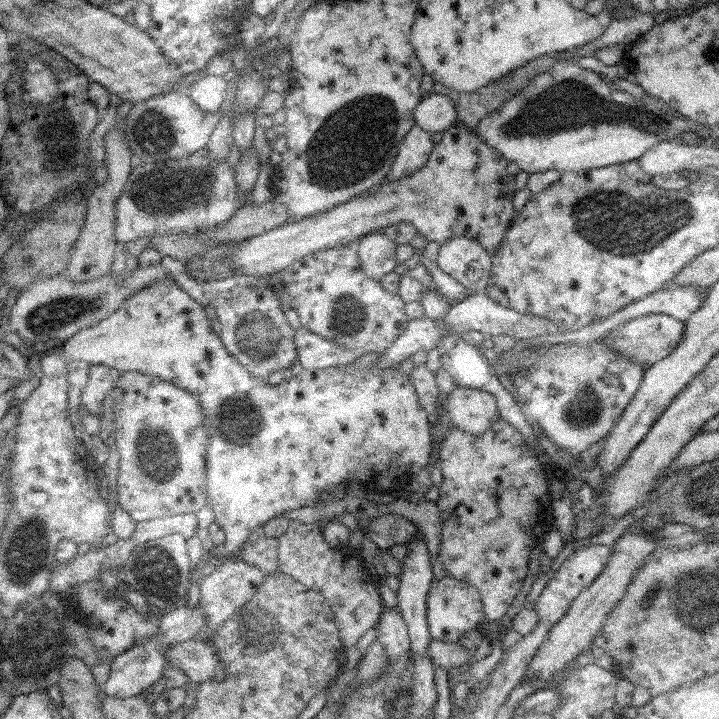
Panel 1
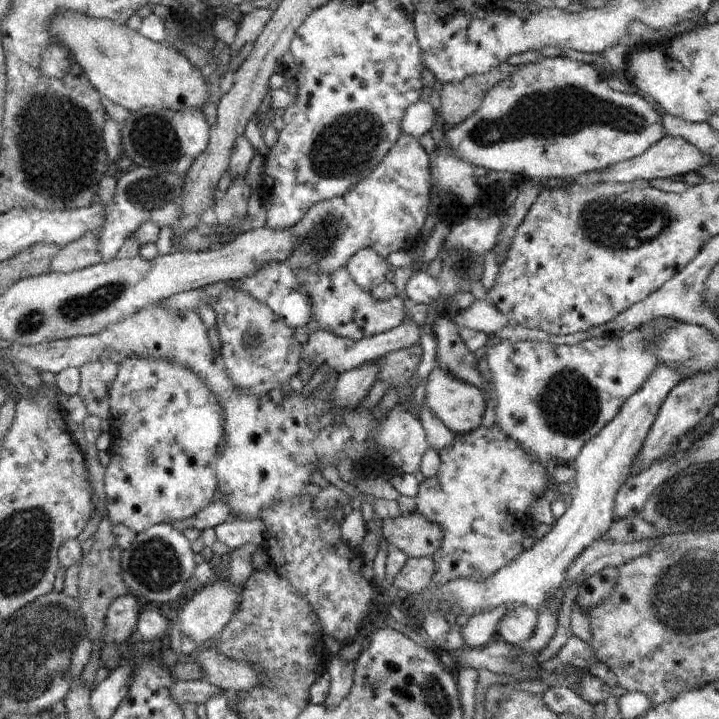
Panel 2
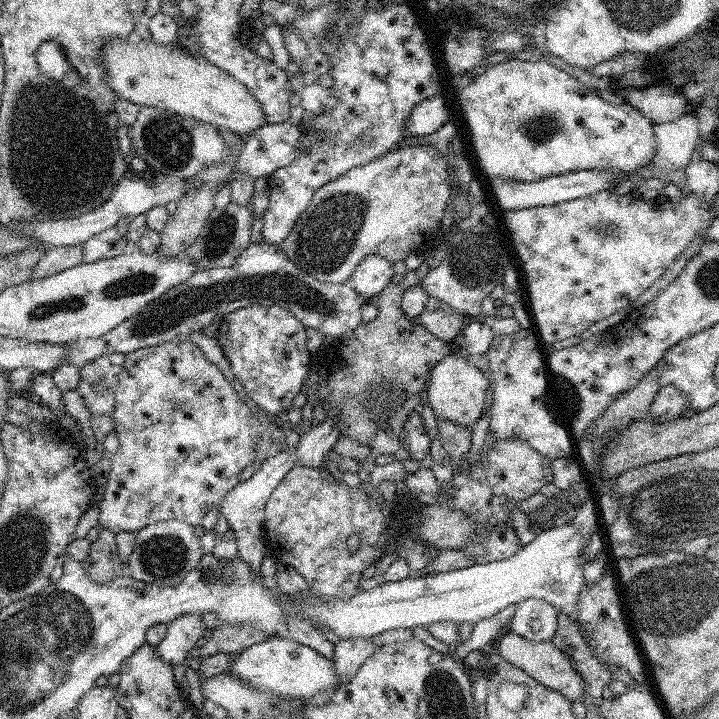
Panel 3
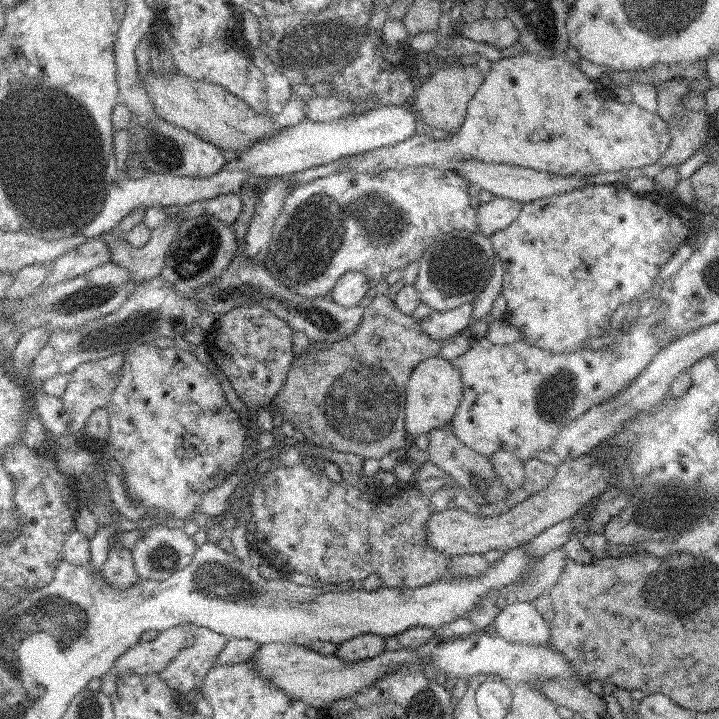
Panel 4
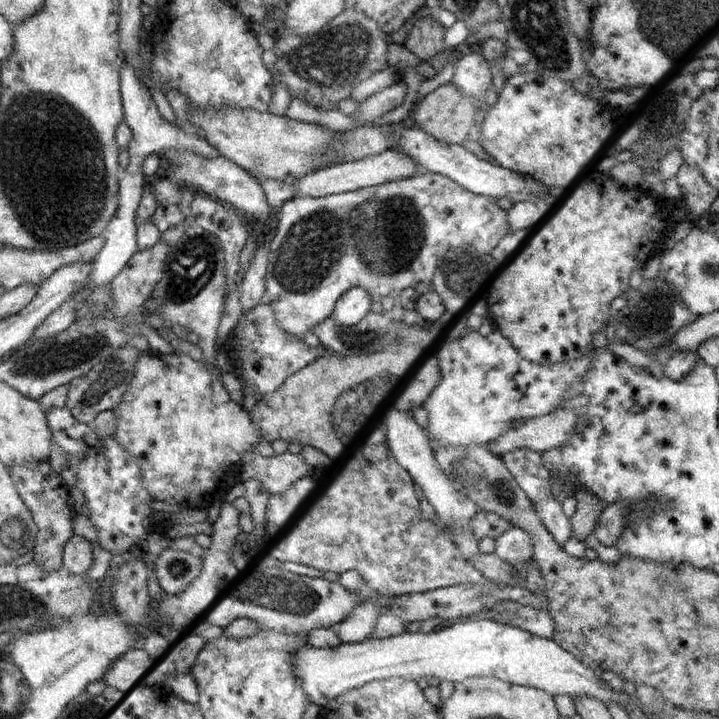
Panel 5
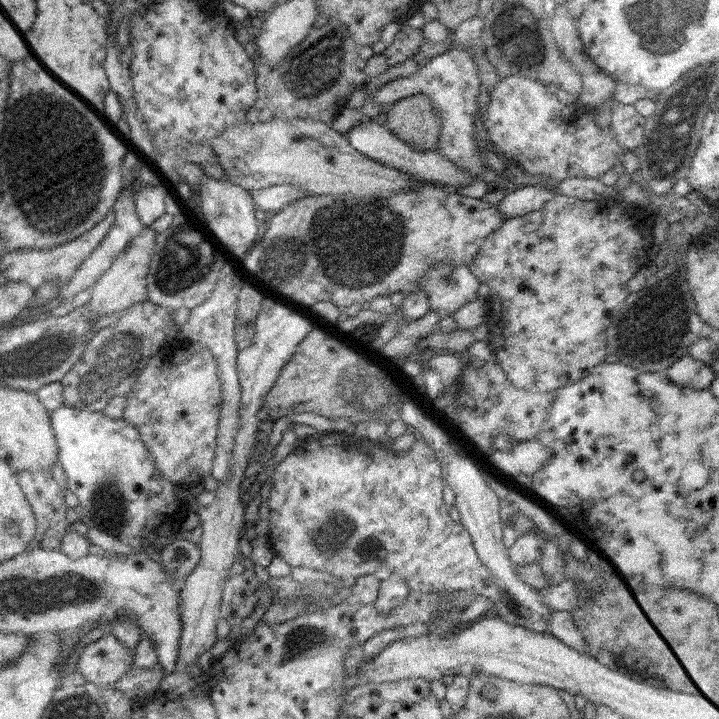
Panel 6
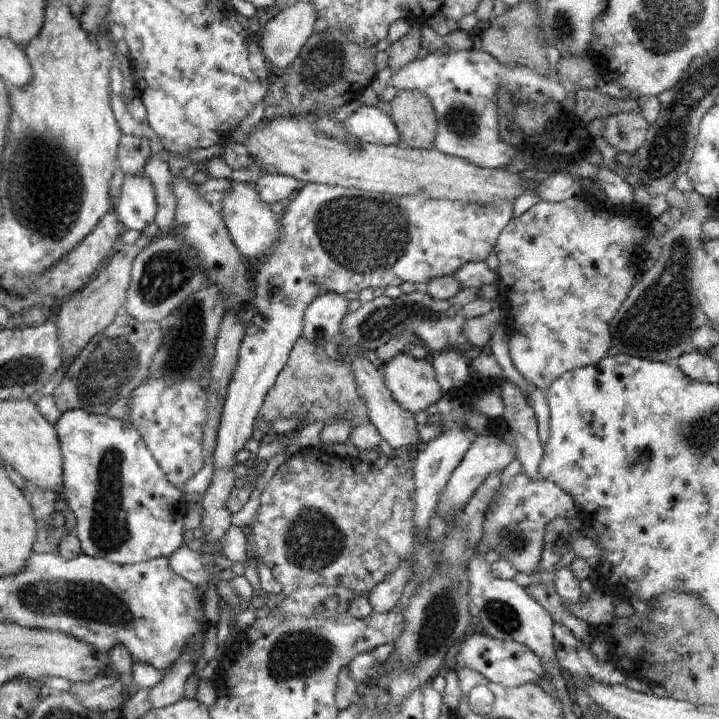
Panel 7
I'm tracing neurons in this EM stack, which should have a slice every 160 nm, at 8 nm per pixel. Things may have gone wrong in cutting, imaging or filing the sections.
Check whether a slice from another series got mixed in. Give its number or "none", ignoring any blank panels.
none

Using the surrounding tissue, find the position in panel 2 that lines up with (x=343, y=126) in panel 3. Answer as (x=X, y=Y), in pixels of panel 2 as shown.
(x=325, y=133)

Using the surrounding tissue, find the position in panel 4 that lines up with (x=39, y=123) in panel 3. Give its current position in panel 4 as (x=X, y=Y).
(x=34, y=125)

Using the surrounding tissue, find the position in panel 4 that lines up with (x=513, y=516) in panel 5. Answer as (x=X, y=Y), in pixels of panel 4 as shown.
(x=523, y=525)

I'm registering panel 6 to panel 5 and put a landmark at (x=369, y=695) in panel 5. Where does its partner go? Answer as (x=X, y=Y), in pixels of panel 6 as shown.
(x=384, y=694)

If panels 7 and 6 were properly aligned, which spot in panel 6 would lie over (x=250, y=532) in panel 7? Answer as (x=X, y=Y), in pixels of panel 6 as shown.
(x=260, y=522)

